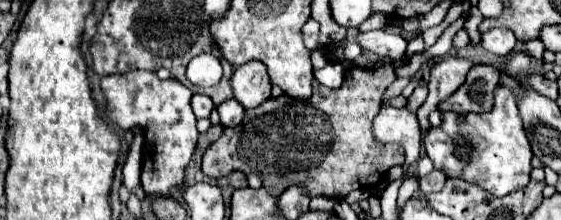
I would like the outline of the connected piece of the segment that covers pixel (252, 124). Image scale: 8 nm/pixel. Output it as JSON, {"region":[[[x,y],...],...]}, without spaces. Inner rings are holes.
{"region":[[[374,66],[374,68],[350,68],[348,70],[348,76],[344,80],[344,84],[340,86],[340,90],[328,90],[324,88],[322,84],[318,84],[314,80],[314,92],[312,92],[312,98],[310,100],[294,100],[286,94],[282,94],[280,98],[270,98],[266,102],[262,102],[258,108],[252,108],[252,110],[246,110],[244,112],[244,120],[238,128],[224,128],[224,134],[204,152],[204,158],[202,158],[202,172],[210,178],[222,178],[222,176],[228,176],[230,172],[234,170],[242,170],[244,174],[258,174],[262,178],[262,184],[264,188],[270,192],[270,194],[276,194],[280,196],[288,186],[294,186],[294,184],[304,184],[308,188],[308,194],[310,196],[330,196],[330,198],[344,198],[348,192],[352,190],[374,190],[374,186],[378,186],[378,182],[382,182],[388,174],[388,170],[392,166],[402,166],[404,164],[404,154],[402,154],[402,148],[400,146],[384,146],[384,144],[378,144],[372,136],[372,120],[374,120],[374,114],[378,114],[380,106],[382,106],[382,96],[386,92],[386,88],[396,80],[396,72],[394,72],[394,66]]]}

